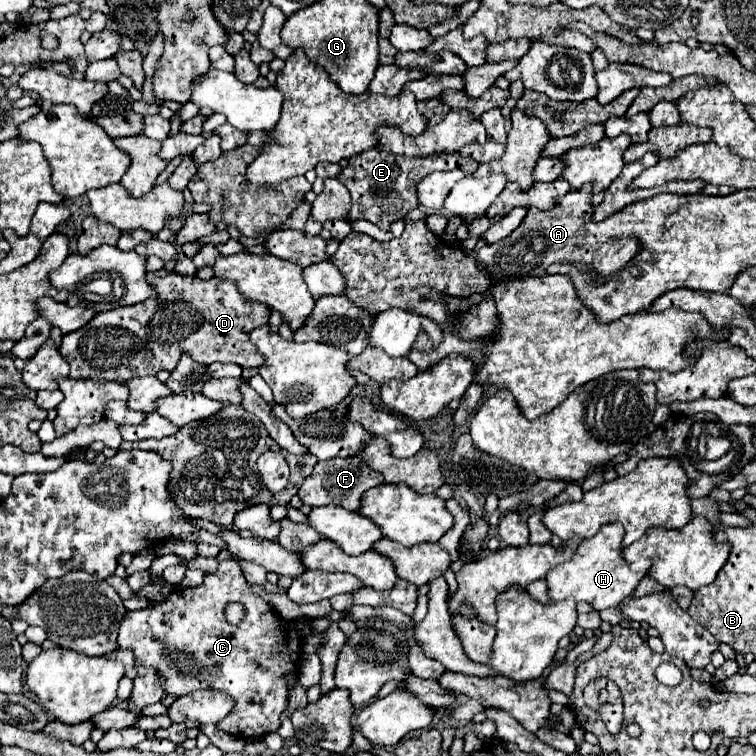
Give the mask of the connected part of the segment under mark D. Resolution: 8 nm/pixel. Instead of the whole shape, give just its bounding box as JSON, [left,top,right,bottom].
[59,268,271,382]

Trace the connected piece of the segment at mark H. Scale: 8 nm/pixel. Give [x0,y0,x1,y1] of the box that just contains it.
[545,522,651,610]

